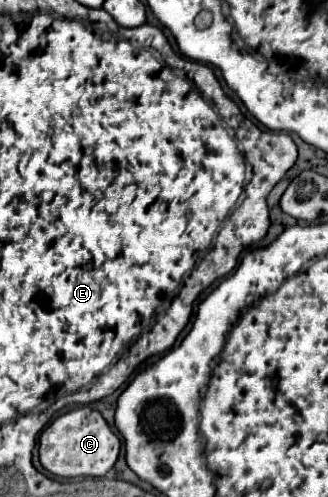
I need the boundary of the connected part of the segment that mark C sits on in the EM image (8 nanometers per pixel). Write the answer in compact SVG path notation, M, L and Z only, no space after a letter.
M76 407L58 415L40 435L38 457L44 469L56 477L102 477L116 463L120 439L110 431L104 417L90 407Z

